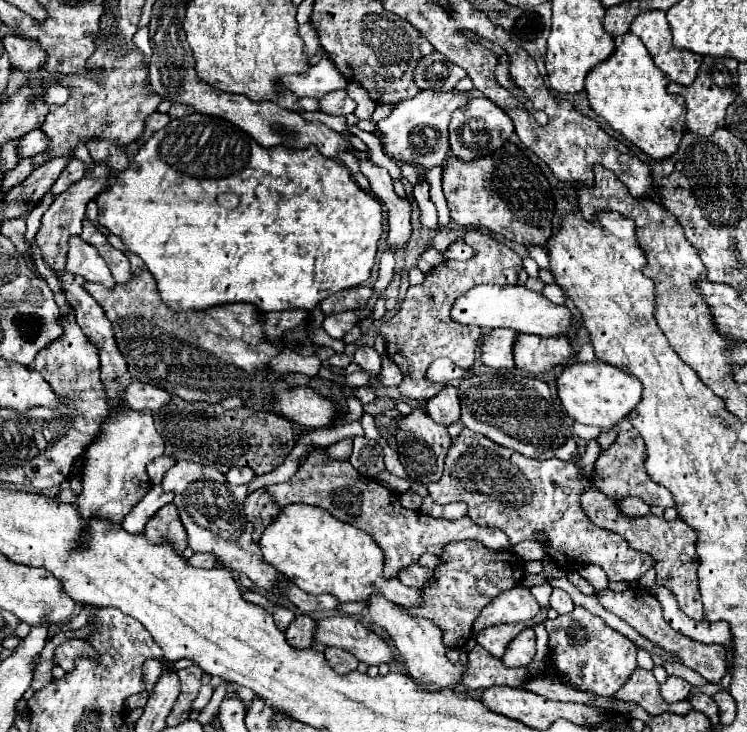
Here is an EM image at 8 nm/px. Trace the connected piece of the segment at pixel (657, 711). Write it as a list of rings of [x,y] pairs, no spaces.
[[[636,667],[634,673],[628,677],[626,685],[622,685],[616,695],[616,701],[624,701],[624,703],[634,703],[640,705],[644,711],[648,711],[650,715],[662,715],[662,713],[678,713],[678,715],[686,715],[686,711],[692,709],[688,699],[682,699],[678,703],[666,703],[660,693],[658,693],[658,681],[652,675],[652,671],[646,671],[642,667]]]

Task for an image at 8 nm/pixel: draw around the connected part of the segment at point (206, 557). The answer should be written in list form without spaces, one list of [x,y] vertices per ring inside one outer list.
[[[194,553],[190,557],[190,565],[198,565],[198,567],[216,567],[218,559],[212,553]]]

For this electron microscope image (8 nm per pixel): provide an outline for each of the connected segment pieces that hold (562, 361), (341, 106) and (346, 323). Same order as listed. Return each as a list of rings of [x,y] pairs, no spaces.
[[[518,335],[514,345],[514,361],[520,371],[530,375],[562,369],[572,359],[572,347],[566,337],[534,337]]]
[[[334,91],[324,99],[320,99],[320,111],[330,115],[348,115],[348,113],[354,113],[354,109],[356,109],[356,103],[348,99],[344,91]]]
[[[358,307],[358,309],[352,309],[352,311],[344,311],[344,313],[332,313],[332,315],[326,315],[322,327],[324,331],[334,337],[334,339],[342,339],[358,321],[360,321],[360,315],[362,315],[362,309],[364,307]]]

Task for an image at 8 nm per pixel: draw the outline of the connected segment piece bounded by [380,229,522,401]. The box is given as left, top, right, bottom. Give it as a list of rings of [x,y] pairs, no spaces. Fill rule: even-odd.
[[[468,229],[462,231],[460,241],[468,243],[474,249],[474,257],[468,261],[454,261],[446,259],[440,265],[436,265],[424,279],[422,285],[410,287],[406,291],[406,297],[402,301],[400,311],[386,323],[380,325],[380,335],[386,341],[386,355],[390,361],[394,361],[404,379],[396,387],[396,391],[406,399],[416,401],[428,401],[436,393],[440,393],[446,385],[444,383],[432,383],[424,375],[430,367],[430,363],[438,357],[448,357],[454,365],[462,369],[470,369],[474,365],[474,351],[478,345],[478,339],[482,335],[482,329],[454,323],[450,317],[450,309],[454,301],[464,295],[468,289],[482,285],[482,283],[498,283],[498,285],[516,285],[518,273],[522,269],[522,259],[516,251],[506,247],[504,243],[496,241],[488,233],[480,229]]]

